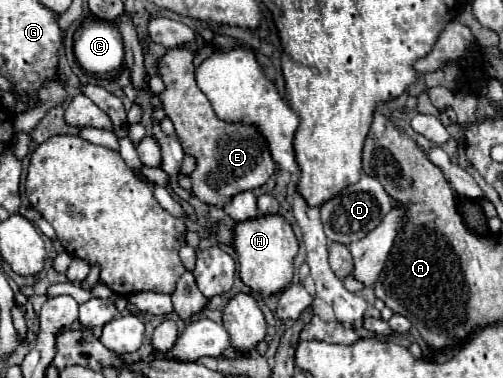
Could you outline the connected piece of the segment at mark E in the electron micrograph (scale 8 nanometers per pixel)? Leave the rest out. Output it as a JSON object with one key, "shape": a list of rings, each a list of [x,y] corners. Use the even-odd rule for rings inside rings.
{"shape":[[[173,48],[173,50],[169,50],[161,58],[161,62],[159,62],[159,76],[165,82],[165,92],[161,94],[161,100],[163,100],[163,110],[167,112],[167,116],[171,118],[171,122],[175,126],[175,132],[179,136],[179,142],[181,142],[183,150],[187,154],[191,154],[191,156],[197,158],[197,168],[191,174],[193,194],[201,202],[205,202],[209,206],[223,208],[225,204],[231,202],[231,198],[235,194],[263,186],[275,174],[275,162],[273,162],[273,158],[269,154],[269,148],[267,148],[265,138],[259,134],[257,128],[243,126],[243,124],[233,124],[233,122],[223,122],[223,120],[219,120],[215,116],[215,112],[213,112],[207,96],[199,90],[199,86],[195,82],[193,56],[195,54],[189,52],[189,50],[185,50],[185,48]]]}

